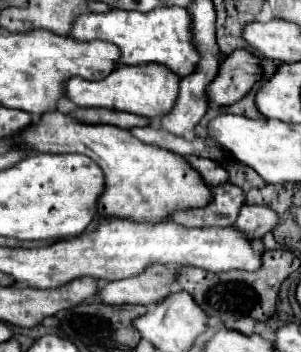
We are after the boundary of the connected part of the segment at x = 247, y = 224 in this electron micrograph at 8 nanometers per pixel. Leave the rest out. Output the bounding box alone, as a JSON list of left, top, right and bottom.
[236,206,280,250]

